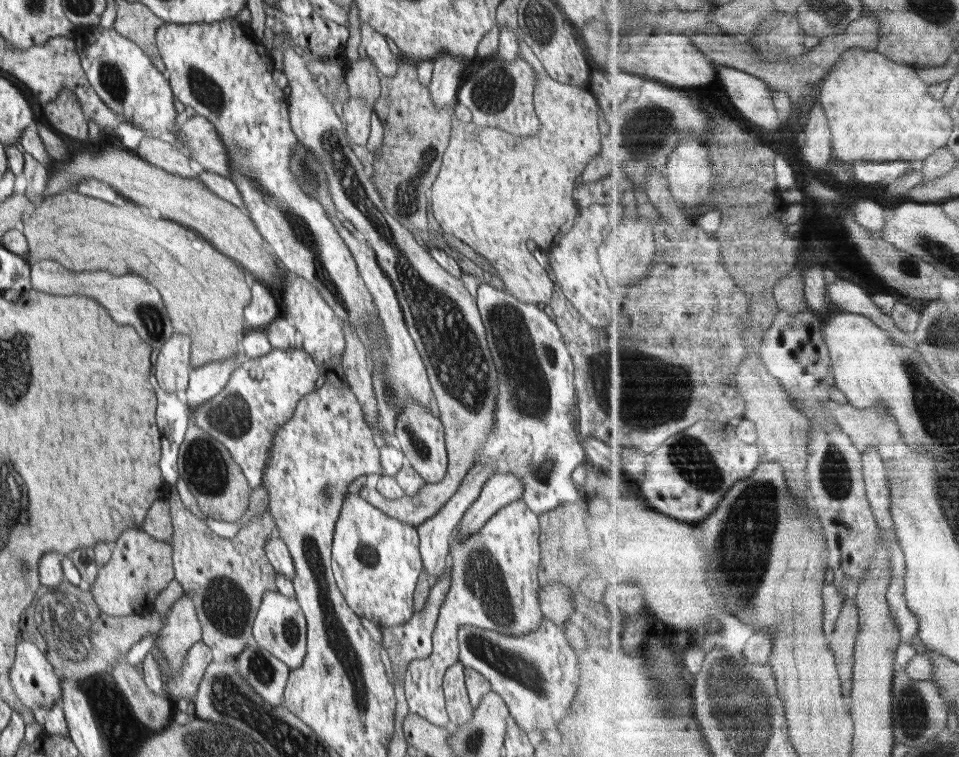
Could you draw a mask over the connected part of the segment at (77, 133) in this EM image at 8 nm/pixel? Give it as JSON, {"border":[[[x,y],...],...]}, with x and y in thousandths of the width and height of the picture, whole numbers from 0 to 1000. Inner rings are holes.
{"border":[[[73,116],[63,119],[58,132],[48,135],[45,139],[45,147],[48,156],[51,156],[52,164],[65,180],[83,185],[83,188],[92,188],[93,170],[92,159],[83,143],[81,129],[74,122]]]}

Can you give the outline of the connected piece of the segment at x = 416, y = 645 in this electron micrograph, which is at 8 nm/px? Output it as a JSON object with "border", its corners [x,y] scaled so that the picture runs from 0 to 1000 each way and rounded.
{"border":[[[468,737],[468,745],[463,749],[463,757],[448,775],[446,794],[444,794],[443,801],[437,808],[433,808],[424,823],[409,827],[398,826],[389,831],[391,841],[397,841],[398,856],[403,856],[405,860],[405,869],[407,869],[410,888],[413,888],[413,896],[417,898],[417,904],[420,904],[425,877],[432,872],[438,872],[438,869],[446,869],[452,859],[450,838],[456,824],[459,801],[461,801],[461,795],[465,790],[469,769],[471,769],[469,758],[471,758],[471,745]]]}

